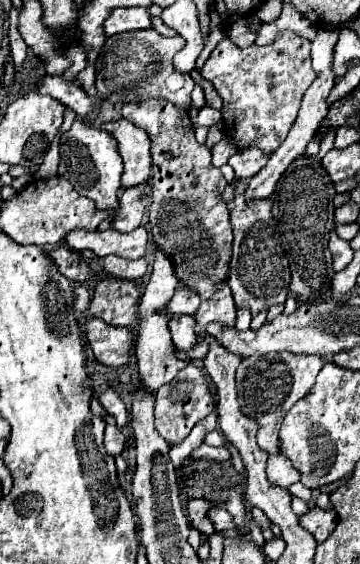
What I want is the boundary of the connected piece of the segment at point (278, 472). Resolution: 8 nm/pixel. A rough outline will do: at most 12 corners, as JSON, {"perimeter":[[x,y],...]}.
{"perimeter":[[270,455],[266,477],[288,489],[300,481],[298,471],[282,455]]}

